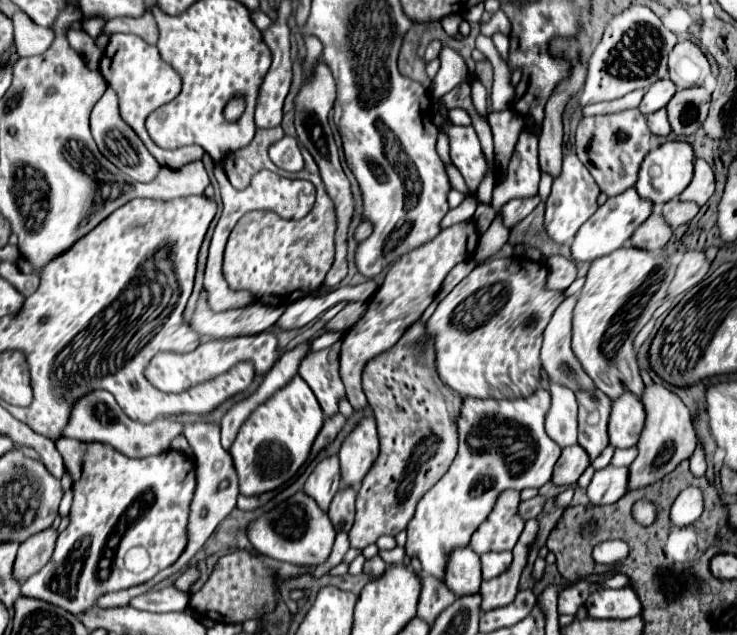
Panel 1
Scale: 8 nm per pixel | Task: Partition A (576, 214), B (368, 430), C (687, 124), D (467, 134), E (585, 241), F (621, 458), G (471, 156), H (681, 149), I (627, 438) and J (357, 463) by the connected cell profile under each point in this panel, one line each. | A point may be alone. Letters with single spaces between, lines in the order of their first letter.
A
B J
C
D G
E
F
H
I

